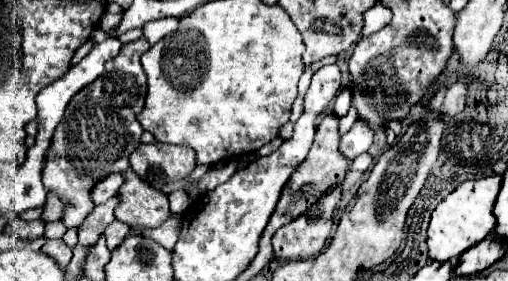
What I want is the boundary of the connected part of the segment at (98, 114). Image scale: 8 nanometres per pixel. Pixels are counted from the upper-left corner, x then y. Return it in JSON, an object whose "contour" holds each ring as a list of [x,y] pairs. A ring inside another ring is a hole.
{"contour":[[[140,38],[136,42],[124,44],[120,48],[120,54],[116,58],[112,58],[106,64],[104,74],[88,84],[86,88],[82,88],[68,104],[64,118],[60,120],[58,128],[54,130],[52,136],[52,146],[50,146],[50,156],[42,174],[42,182],[44,188],[48,192],[56,192],[62,200],[68,200],[68,204],[64,206],[64,218],[62,222],[67,228],[76,228],[82,224],[82,220],[88,216],[88,212],[94,208],[94,202],[90,200],[90,190],[92,186],[102,180],[108,174],[114,172],[124,172],[128,170],[128,156],[140,146],[140,136],[142,136],[142,126],[136,120],[136,114],[140,114],[144,100],[146,100],[146,74],[142,70],[140,64],[140,56],[150,48],[150,44],[146,42],[146,38]]]}

